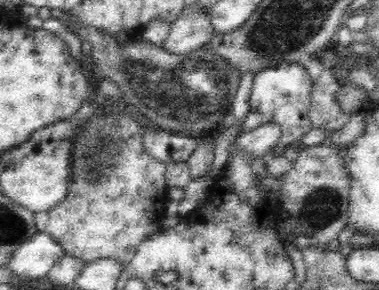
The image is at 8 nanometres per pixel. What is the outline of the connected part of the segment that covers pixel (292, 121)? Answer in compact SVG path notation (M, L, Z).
M297 63L276 64L253 76L253 85L249 95L250 108L261 113L264 121L272 119L274 122L279 122L282 127L278 144L271 156L282 155L289 144L299 140L310 129L310 123L306 118L306 108L308 108L311 86L308 69Z

